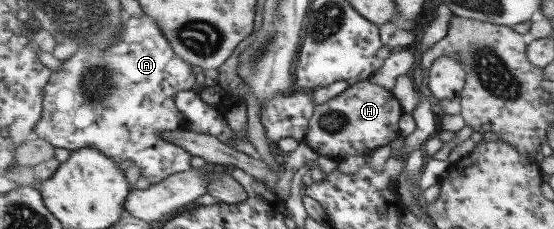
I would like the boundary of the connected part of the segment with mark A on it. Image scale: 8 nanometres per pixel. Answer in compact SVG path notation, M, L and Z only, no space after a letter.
M150 16L130 18L122 40L118 40L114 48L101 49L99 44L90 40L72 58L62 60L62 63L45 88L45 108L41 122L35 128L35 137L72 151L92 145L111 156L117 164L130 160L130 166L140 167L142 177L151 185L160 184L172 174L193 168L190 164L192 154L165 140L163 132L187 129L186 117L177 107L175 97L179 92L191 92L196 84L196 74L192 64L174 52L156 20Z

